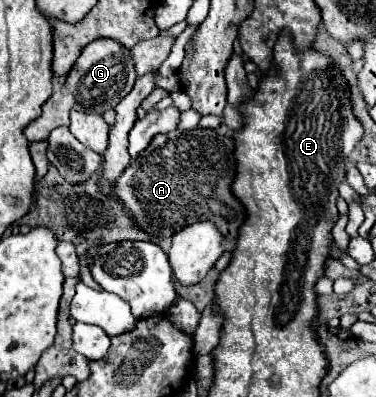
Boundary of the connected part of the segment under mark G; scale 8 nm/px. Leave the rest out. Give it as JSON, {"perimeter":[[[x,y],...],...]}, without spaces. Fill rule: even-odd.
{"perimeter":[[[111,40],[91,42],[79,56],[79,62],[75,62],[75,66],[71,68],[71,74],[67,74],[65,86],[51,94],[51,98],[43,106],[43,114],[25,128],[25,138],[29,142],[45,140],[53,128],[69,126],[71,108],[83,112],[95,112],[95,114],[103,114],[105,110],[115,108],[119,100],[133,88],[137,78],[135,68],[131,66],[131,58],[127,58],[127,52],[129,52],[127,48]]]}

